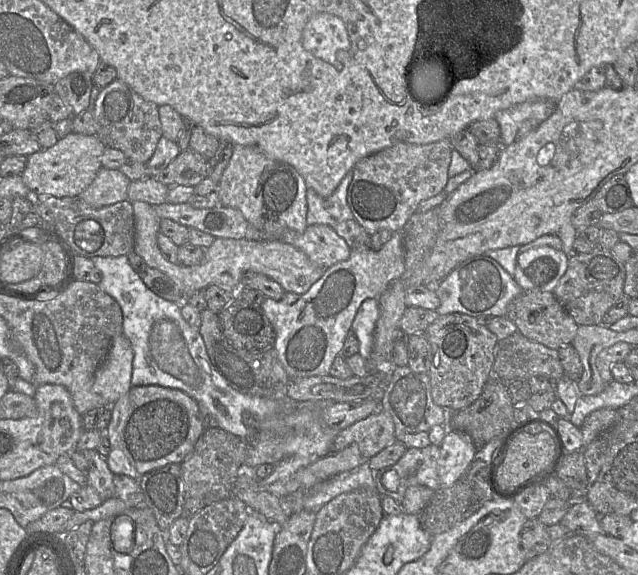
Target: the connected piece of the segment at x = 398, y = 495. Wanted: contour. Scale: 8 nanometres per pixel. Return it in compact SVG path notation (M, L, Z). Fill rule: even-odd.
M430 444L423 448L407 448L404 455L391 466L387 472L394 470L399 476L397 491L391 491L382 484L382 477L376 481L376 490L381 497L389 496L401 504L407 488L423 485L436 491L440 488L437 472L437 461L440 456L440 446Z

